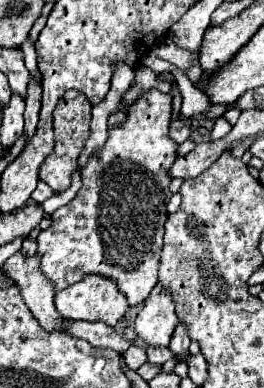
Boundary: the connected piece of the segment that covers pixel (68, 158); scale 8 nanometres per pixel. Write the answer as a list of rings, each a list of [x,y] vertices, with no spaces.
[[[68,89],[64,93],[64,97],[58,101],[56,109],[54,109],[54,139],[56,139],[56,147],[50,153],[50,157],[42,163],[40,167],[40,179],[46,181],[54,193],[62,193],[70,187],[70,177],[74,171],[78,171],[78,157],[84,149],[86,139],[90,137],[90,121],[92,121],[92,105],[86,97],[82,97],[82,93],[78,93],[76,89]]]

